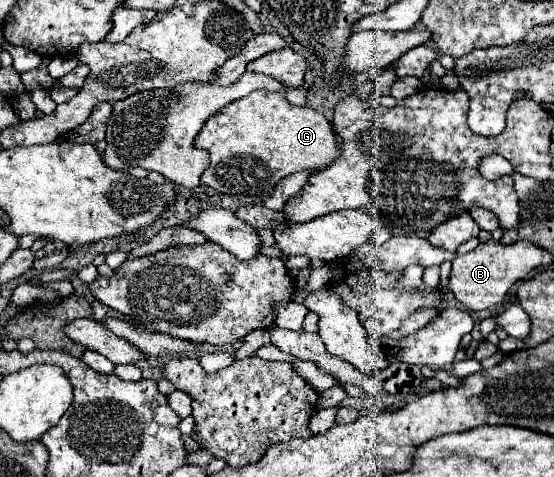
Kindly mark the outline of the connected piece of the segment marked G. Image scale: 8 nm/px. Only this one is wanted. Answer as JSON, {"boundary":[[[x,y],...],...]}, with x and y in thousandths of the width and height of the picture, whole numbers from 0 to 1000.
{"boundary":[[[460,189],[449,201],[410,218],[388,243],[381,243],[352,289],[352,310],[370,310],[381,327],[374,356],[363,365],[363,382],[384,398],[406,407],[486,407],[496,386],[540,356],[569,356],[594,348],[612,327],[597,256],[572,231],[540,226],[522,218],[514,197]]]}

